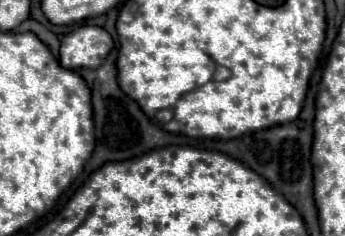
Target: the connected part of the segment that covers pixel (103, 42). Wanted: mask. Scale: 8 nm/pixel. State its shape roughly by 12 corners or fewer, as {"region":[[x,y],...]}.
{"region":[[80,26],[62,38],[60,64],[98,68],[112,46],[104,28]]}

